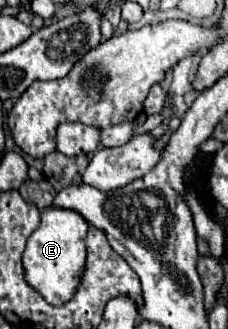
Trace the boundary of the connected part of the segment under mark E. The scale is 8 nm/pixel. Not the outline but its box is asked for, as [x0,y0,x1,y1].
[22,206,88,306]

